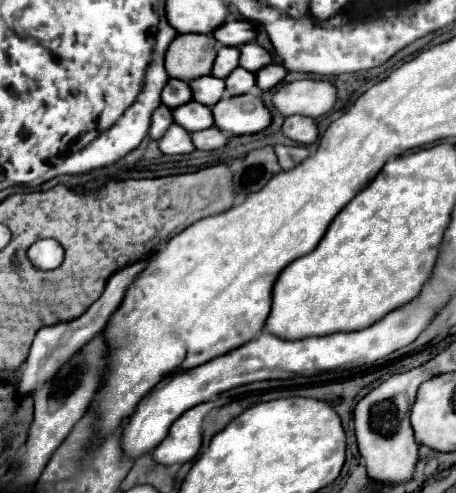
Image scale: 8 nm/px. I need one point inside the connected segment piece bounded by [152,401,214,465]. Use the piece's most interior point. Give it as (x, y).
(183, 441)

